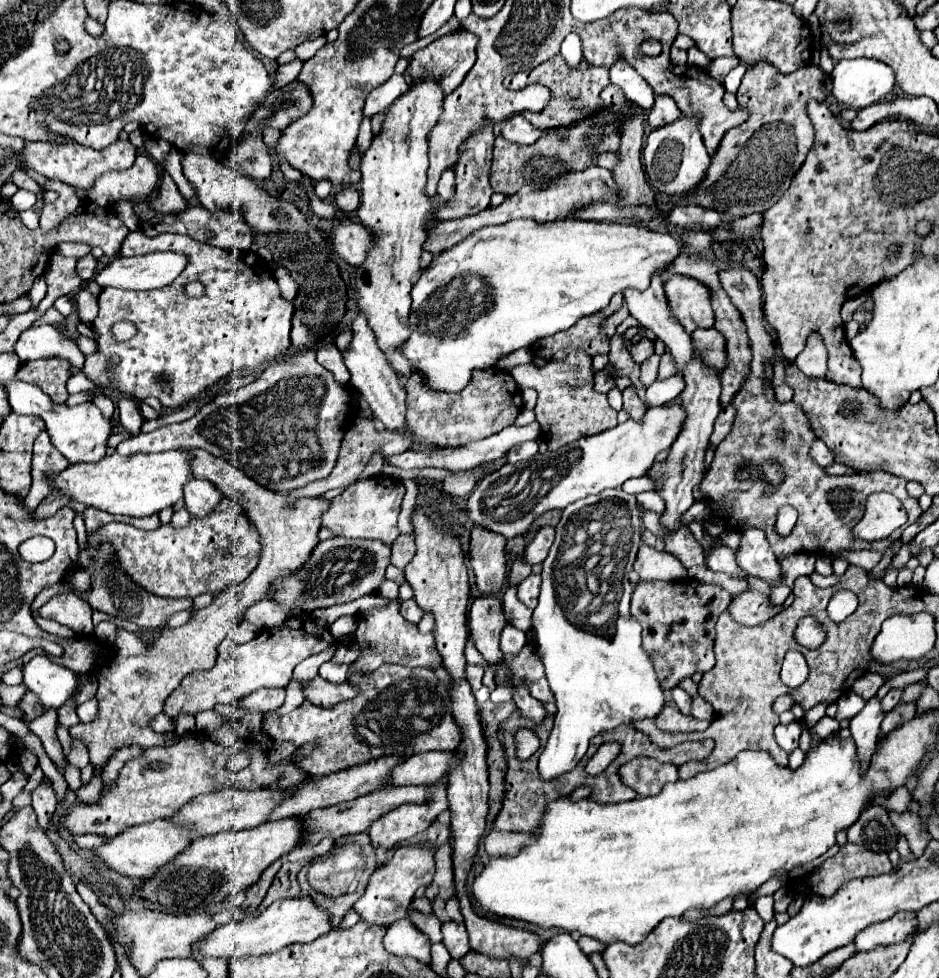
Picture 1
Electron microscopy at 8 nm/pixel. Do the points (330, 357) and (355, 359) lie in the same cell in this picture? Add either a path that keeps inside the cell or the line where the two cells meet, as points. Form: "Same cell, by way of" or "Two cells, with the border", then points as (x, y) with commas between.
Two cells, with the border (343, 355), (344, 362), (346, 363), (346, 368), (348, 368), (348, 370), (350, 371), (351, 376), (348, 385)

